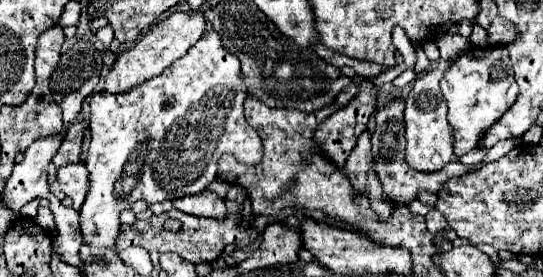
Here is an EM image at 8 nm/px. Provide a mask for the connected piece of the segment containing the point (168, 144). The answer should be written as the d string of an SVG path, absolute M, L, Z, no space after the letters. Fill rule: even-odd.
M212 28L202 34L202 38L186 52L186 56L168 66L158 78L152 78L142 86L120 94L94 94L90 100L92 140L88 158L84 162L90 172L90 190L80 208L80 230L84 234L84 242L112 248L120 232L118 214L128 210L136 200L152 204L206 190L208 184L216 178L216 162L224 152L234 154L236 160L244 162L246 166L260 164L264 150L256 130L244 124L244 98L246 86L240 78L240 62L236 56L224 50L220 36Z

